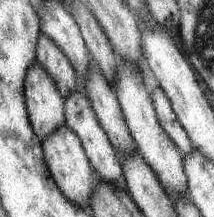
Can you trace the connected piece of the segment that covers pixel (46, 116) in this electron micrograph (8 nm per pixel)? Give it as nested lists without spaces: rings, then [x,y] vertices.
[[[35,61],[23,80],[24,102],[35,135],[44,140],[64,123],[64,99],[47,72]]]

